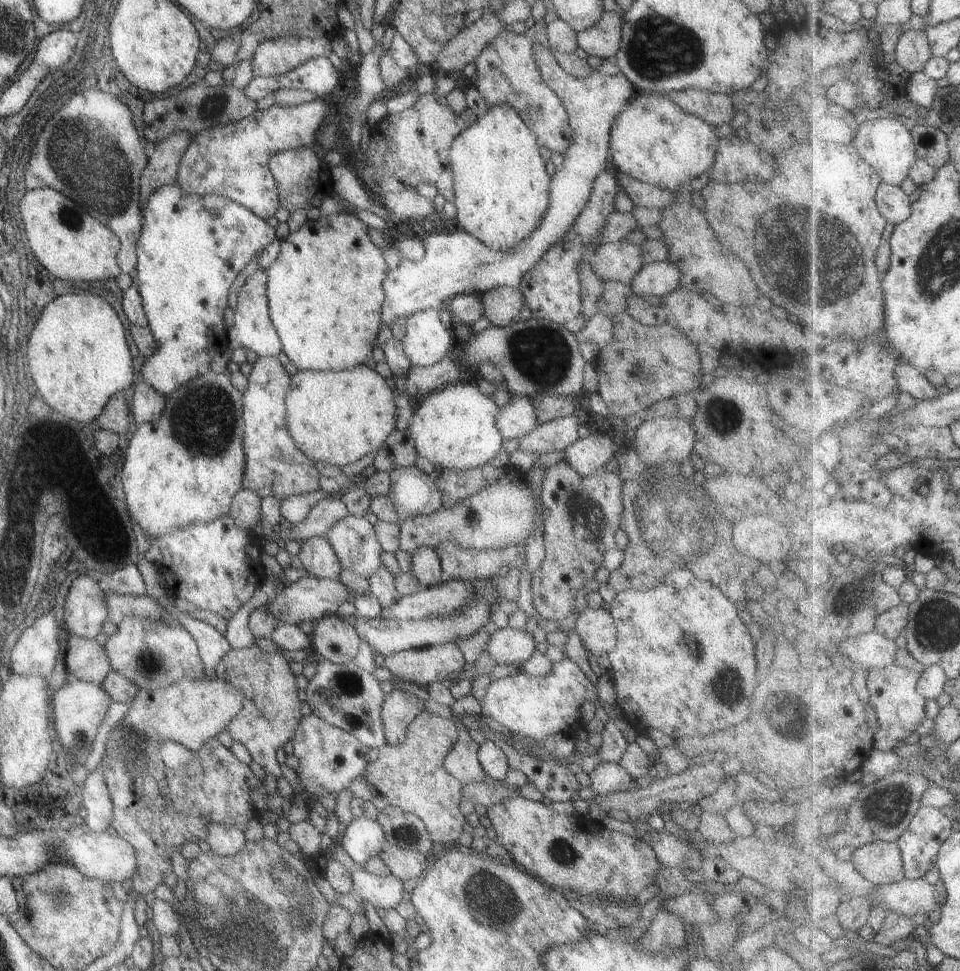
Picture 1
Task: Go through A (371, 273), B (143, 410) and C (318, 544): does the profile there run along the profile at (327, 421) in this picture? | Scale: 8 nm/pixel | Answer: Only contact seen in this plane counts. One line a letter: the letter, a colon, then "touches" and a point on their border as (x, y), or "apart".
A: touches (330, 370)
B: apart
C: apart

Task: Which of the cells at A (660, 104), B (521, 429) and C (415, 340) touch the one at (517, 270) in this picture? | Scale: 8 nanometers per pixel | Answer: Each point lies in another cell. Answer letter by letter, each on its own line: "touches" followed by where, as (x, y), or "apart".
A: touches (612, 121)
B: apart
C: touches (419, 311)

